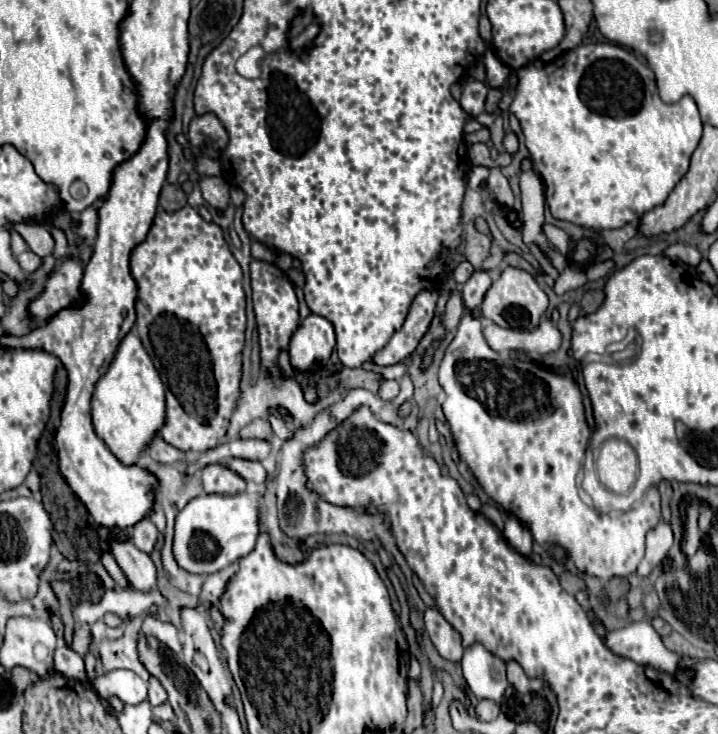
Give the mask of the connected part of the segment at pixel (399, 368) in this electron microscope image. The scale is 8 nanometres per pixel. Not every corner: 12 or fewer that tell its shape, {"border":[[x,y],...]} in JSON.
{"border":[[408,363],[396,367],[376,367],[380,381],[400,379],[408,369]]}

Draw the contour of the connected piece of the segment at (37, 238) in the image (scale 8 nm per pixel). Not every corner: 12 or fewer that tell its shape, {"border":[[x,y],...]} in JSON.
{"border":[[36,223],[14,227],[28,249],[40,257],[54,251],[48,227]]}

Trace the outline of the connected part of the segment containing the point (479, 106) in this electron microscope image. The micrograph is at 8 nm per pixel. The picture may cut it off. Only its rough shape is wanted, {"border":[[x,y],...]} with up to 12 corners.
{"border":[[466,81],[460,105],[474,119],[484,111],[486,83]]}

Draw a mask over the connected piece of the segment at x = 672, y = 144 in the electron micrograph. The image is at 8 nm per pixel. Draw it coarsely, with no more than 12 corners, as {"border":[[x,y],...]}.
{"border":[[614,43],[518,69],[552,217],[638,221],[686,175],[696,101]]}

